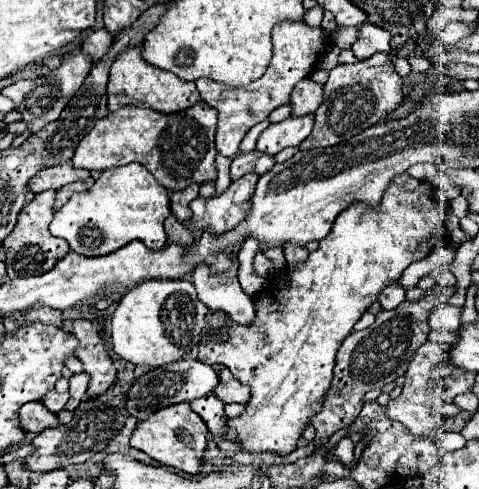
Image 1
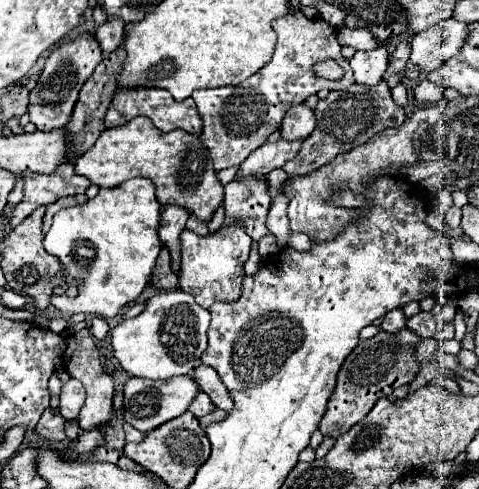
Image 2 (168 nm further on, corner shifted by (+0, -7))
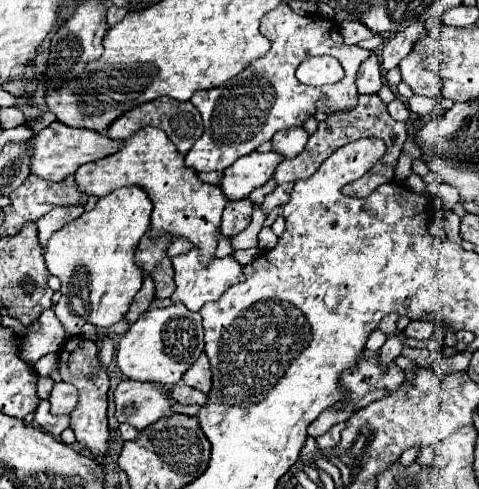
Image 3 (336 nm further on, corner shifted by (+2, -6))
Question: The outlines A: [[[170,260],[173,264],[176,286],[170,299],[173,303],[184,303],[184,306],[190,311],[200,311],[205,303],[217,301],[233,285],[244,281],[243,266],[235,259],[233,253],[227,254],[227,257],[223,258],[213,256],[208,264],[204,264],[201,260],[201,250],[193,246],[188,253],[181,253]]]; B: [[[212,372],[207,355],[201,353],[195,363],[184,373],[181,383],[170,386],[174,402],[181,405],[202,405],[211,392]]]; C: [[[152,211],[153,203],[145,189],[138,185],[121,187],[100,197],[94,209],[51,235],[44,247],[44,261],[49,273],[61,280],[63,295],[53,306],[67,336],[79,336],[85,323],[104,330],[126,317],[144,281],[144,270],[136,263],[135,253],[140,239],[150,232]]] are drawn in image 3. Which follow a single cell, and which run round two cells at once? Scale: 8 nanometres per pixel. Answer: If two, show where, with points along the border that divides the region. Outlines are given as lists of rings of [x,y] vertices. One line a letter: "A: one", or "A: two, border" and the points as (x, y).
A: one
B: two, border (181, 383), (183, 382), (206, 394)
C: one

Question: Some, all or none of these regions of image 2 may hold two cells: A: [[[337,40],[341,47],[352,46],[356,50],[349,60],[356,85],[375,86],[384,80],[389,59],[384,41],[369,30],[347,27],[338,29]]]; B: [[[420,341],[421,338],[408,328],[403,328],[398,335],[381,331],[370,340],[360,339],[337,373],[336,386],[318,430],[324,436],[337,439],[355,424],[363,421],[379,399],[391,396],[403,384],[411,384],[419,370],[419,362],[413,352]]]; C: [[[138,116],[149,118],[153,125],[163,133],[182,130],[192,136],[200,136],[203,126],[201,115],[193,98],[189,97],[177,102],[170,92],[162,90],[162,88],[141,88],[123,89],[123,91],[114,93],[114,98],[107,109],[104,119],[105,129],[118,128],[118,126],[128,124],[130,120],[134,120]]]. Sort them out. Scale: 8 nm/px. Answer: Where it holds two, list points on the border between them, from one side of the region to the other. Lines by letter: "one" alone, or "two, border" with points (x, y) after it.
A: two, border (383, 46), (369, 49), (356, 51)
B: one
C: one

